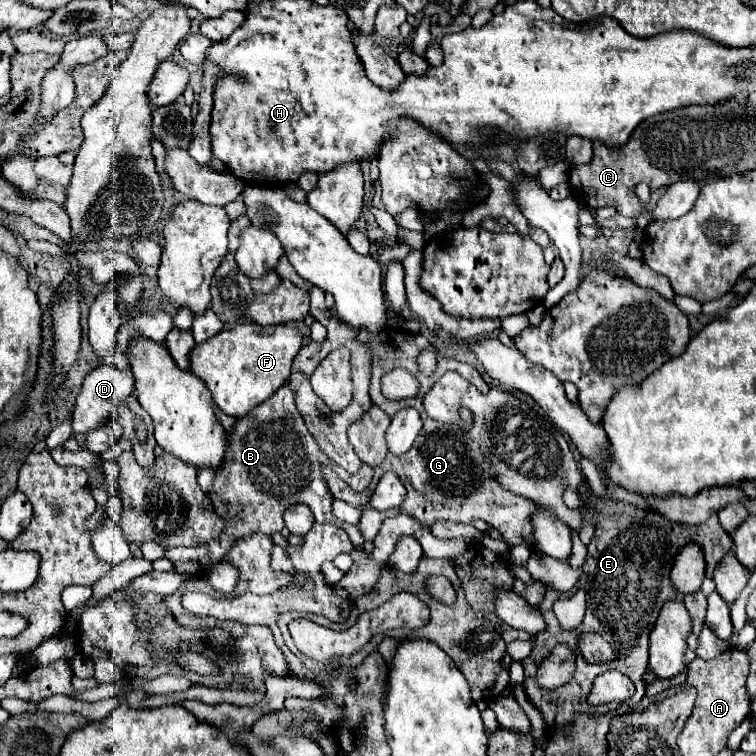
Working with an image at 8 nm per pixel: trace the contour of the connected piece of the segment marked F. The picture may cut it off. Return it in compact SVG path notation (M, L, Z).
M246 322L196 344L190 352L190 366L192 372L202 378L212 392L214 404L224 414L242 418L288 380L292 360L300 348L302 334L294 326L280 324L274 328L260 328L258 324Z

